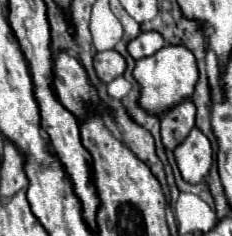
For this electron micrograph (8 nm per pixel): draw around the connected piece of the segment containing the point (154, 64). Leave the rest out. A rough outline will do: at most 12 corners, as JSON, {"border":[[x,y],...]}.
{"border":[[167,43],[139,59],[141,107],[163,115],[191,97],[197,63]]}

